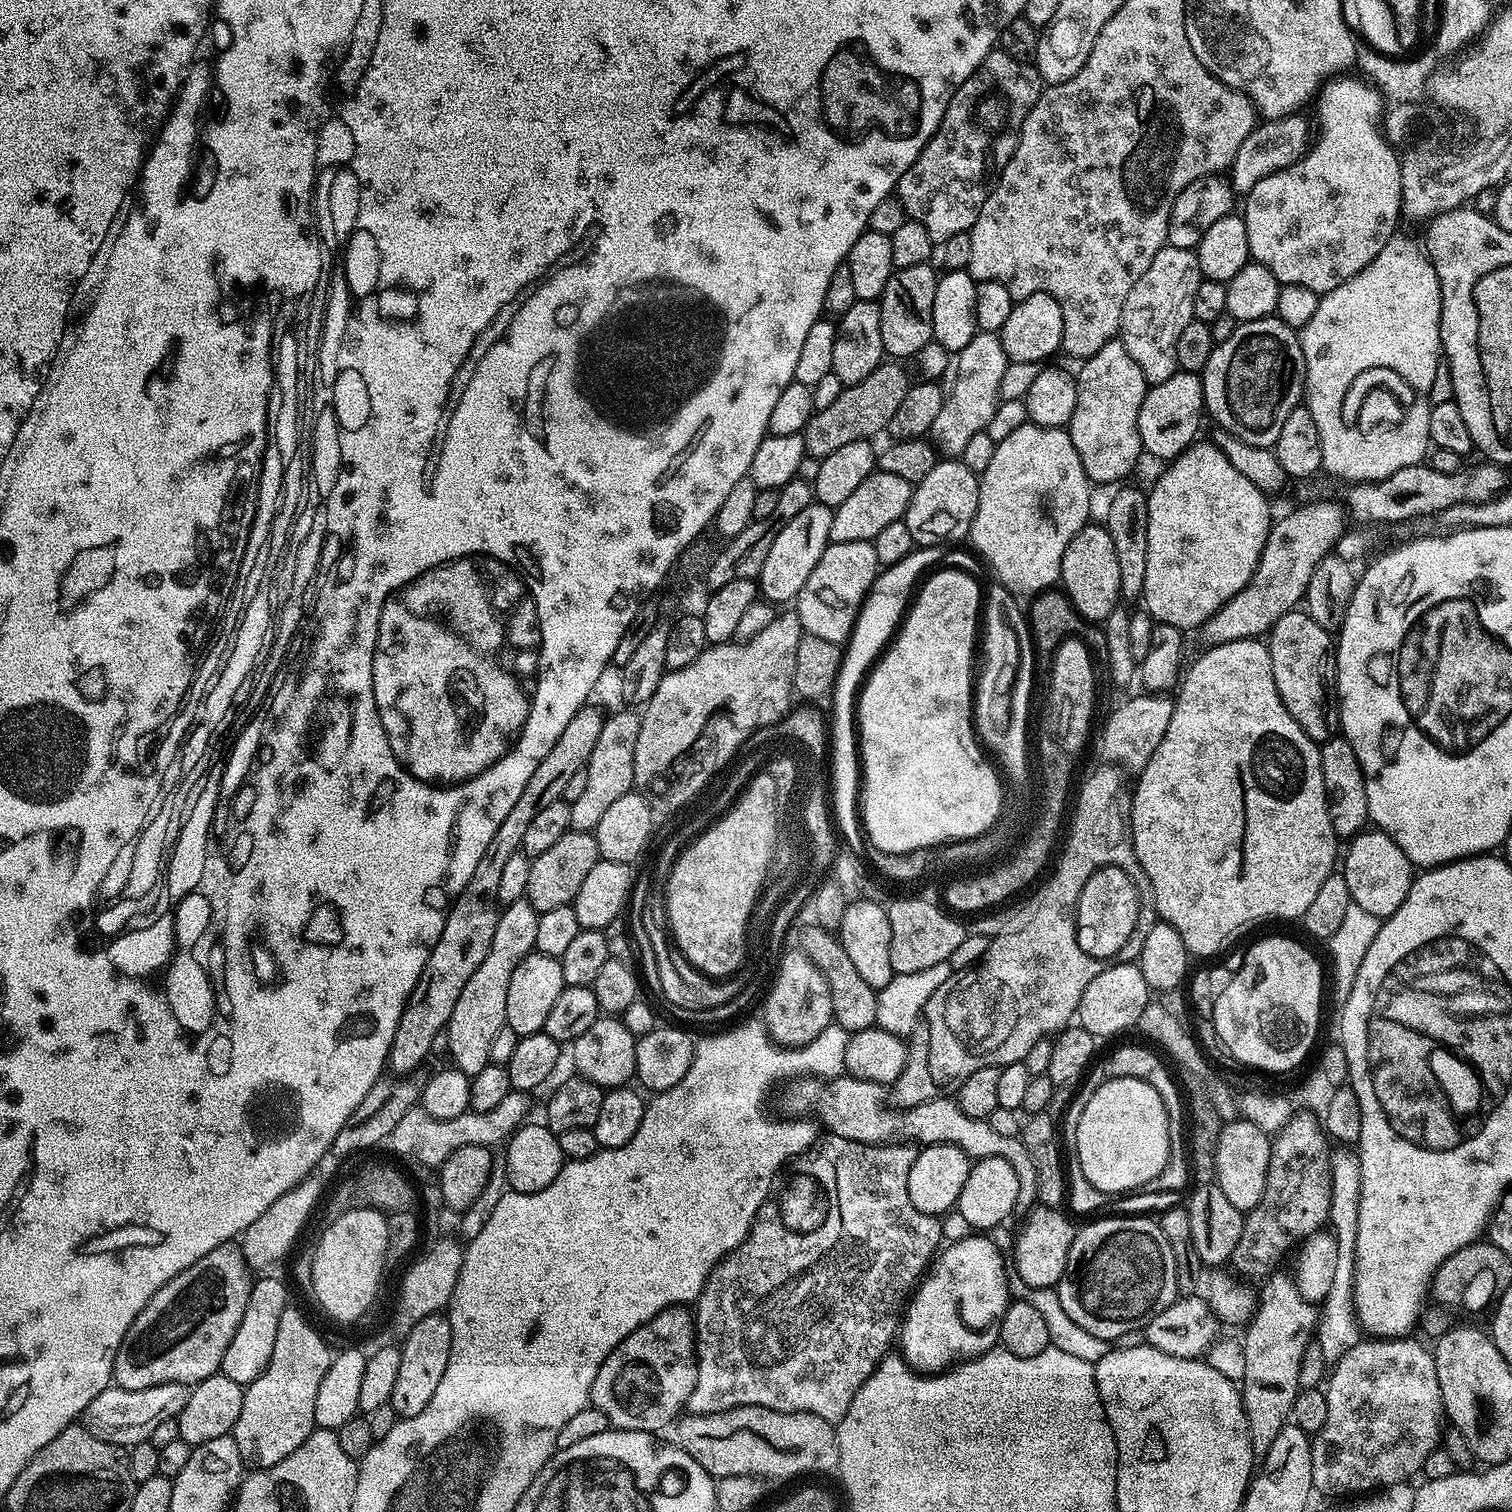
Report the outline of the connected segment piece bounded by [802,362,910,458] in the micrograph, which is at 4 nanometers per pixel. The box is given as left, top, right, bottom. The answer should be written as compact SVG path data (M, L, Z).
M881 362L874 370L862 378L860 384L849 384L838 394L838 399L826 410L815 412L802 433L807 455L825 457L834 454L834 450L847 446L850 442L870 440L878 430L888 427L890 418L894 418L894 410L902 406L902 398L906 398L910 387L910 379L904 373L900 362Z

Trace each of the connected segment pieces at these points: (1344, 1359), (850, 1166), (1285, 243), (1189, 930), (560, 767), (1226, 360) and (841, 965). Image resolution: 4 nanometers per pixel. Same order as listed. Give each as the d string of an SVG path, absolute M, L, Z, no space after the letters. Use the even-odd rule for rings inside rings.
M1364 1338L1359 1344L1353 1346L1352 1349L1347 1350L1346 1354L1342 1354L1338 1360L1331 1365L1330 1371L1326 1376L1326 1391L1324 1397L1326 1398L1326 1426L1322 1426L1322 1430L1318 1430L1312 1437L1312 1487L1317 1493L1325 1492L1328 1496L1336 1496L1339 1492L1358 1492L1354 1494L1369 1494L1374 1493L1379 1489L1388 1488L1392 1484L1411 1481L1412 1475L1419 1473L1426 1462L1426 1454L1430 1454L1438 1447L1438 1441L1442 1436L1442 1423L1440 1424L1440 1416L1442 1420L1442 1413L1444 1412L1444 1404L1440 1400L1440 1387L1438 1386L1438 1370L1436 1369L1436 1357L1431 1351L1428 1352L1413 1338Z
M824 1134L811 1148L791 1161L792 1173L789 1174L780 1197L776 1201L772 1198L765 1200L748 1231L748 1237L717 1264L716 1269L708 1275L708 1281L699 1298L694 1301L698 1382L694 1382L694 1394L690 1394L686 1405L691 1415L705 1416L753 1404L779 1412L809 1412L833 1422L839 1422L844 1417L846 1410L850 1410L854 1394L864 1385L873 1369L889 1353L891 1348L888 1347L891 1344L893 1346L897 1339L902 1323L902 1309L941 1247L941 1221L935 1216L919 1212L914 1202L910 1202L910 1166L914 1166L916 1153L917 1149L908 1142L863 1144L850 1138Z
M1340 74L1329 79L1315 97L1314 105L1316 104L1316 120L1320 123L1320 137L1317 140L1315 137L1314 143L1305 152L1303 158L1294 162L1286 170L1278 170L1278 174L1270 174L1270 178L1262 178L1262 182L1258 182L1258 186L1254 186L1254 190L1250 190L1242 200L1242 204L1244 204L1242 215L1246 226L1249 257L1255 263L1266 266L1266 270L1270 270L1270 274L1274 274L1274 278L1279 284L1306 286L1321 294L1342 286L1350 278L1354 278L1354 274L1358 274L1366 266L1370 266L1370 262L1374 262L1374 258L1378 258L1382 246L1386 246L1397 235L1396 223L1401 223L1402 220L1400 210L1400 195L1402 194L1400 156L1398 152L1392 149L1395 147L1385 136L1382 127L1382 121L1386 115L1386 101L1382 97L1380 89L1369 83L1367 79L1355 80L1354 77L1348 75L1352 74Z
M1263 639L1239 640L1214 644L1203 649L1205 652L1183 673L1178 684L1174 714L1170 716L1170 726L1158 742L1158 750L1150 754L1146 766L1139 769L1140 781L1135 781L1132 793L1132 815L1130 817L1130 835L1135 863L1146 870L1150 895L1156 903L1156 915L1163 923L1174 926L1182 934L1182 942L1193 957L1212 956L1224 948L1224 943L1239 928L1247 924L1256 924L1259 920L1296 920L1303 917L1306 906L1318 894L1318 889L1326 878L1332 875L1338 864L1336 843L1338 837L1330 822L1328 795L1322 778L1322 762L1317 741L1311 740L1294 722L1290 710L1274 686L1274 670L1270 666L1270 650Z
M585 706L570 718L566 730L558 742L554 742L550 754L538 762L538 770L526 782L518 802L510 809L510 814L498 826L494 838L490 838L490 846L482 853L482 859L478 861L478 867L474 874L470 874L470 882L458 893L455 900L451 901L448 917L442 926L442 934L438 942L430 950L426 958L426 966L402 1010L402 1018L398 1022L398 1030L394 1030L394 1042L388 1051L389 1069L393 1068L395 1075L400 1078L407 1077L412 1071L427 1058L436 1044L436 1039L441 1039L442 1033L450 1022L450 1014L454 1014L454 1005L462 994L470 974L478 970L482 958L486 958L490 950L490 941L494 939L494 926L498 926L501 902L498 898L498 886L502 879L502 873L508 859L523 845L526 838L526 830L533 820L550 802L558 802L564 795L566 785L570 783L570 777L583 772L588 767L590 754L594 754L594 746L598 743L598 734L602 734L605 713L600 713L593 706Z
M1275 315L1267 316L1261 320L1246 320L1237 323L1234 334L1230 334L1230 338L1226 338L1226 342L1215 345L1210 354L1210 362L1206 362L1202 379L1204 382L1204 407L1209 417L1213 416L1219 427L1225 428L1230 434L1234 434L1242 442L1250 442L1250 446L1258 446L1259 448L1272 448L1275 445L1278 434L1282 434L1282 426L1286 423L1286 418L1290 415L1290 410L1301 407L1304 398L1304 375L1306 374L1306 362L1302 354L1302 346L1300 345L1300 337L1297 329L1286 326L1286 322L1276 319Z
M812 922L801 934L799 947L822 970L830 986L833 1021L842 1025L849 1034L873 1027L878 1014L877 989L866 986L865 980L858 974L858 969L850 963L846 950L842 950L839 939L829 929L821 928L819 923Z

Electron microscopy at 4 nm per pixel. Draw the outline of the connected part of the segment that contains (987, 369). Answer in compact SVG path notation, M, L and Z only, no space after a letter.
M977 331L976 337L953 355L946 377L942 410L938 410L938 418L934 418L930 433L933 445L945 457L959 457L969 438L987 429L990 418L994 418L994 410L1000 404L1002 376L1006 374L1009 363L1006 350L1002 348L999 335L995 332Z

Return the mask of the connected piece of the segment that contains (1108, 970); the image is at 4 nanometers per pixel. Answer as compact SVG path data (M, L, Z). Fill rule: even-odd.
M1112 962L1100 971L1090 986L1086 986L1080 1003L1078 1024L1079 1027L1090 1030L1090 1034L1097 1038L1116 1036L1119 1032L1126 1031L1131 1024L1139 1025L1149 1003L1150 989L1146 978L1142 978L1139 963Z

